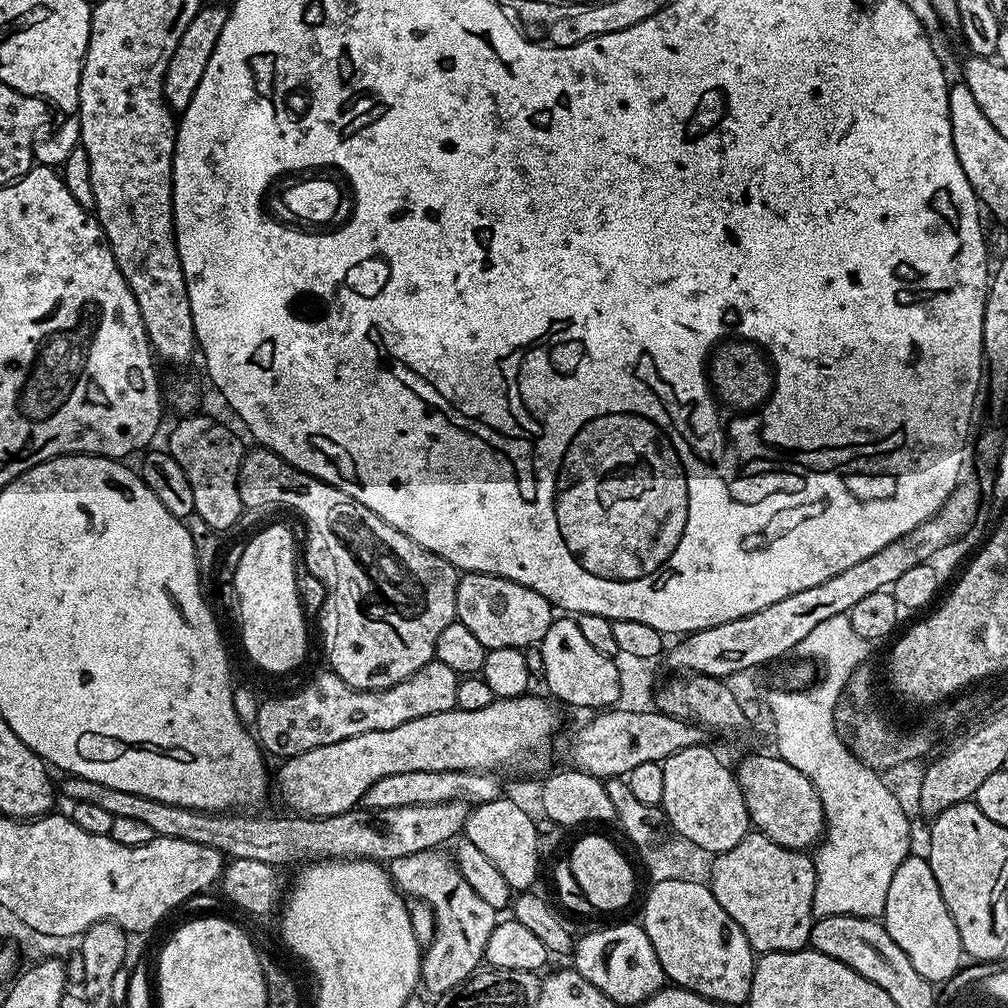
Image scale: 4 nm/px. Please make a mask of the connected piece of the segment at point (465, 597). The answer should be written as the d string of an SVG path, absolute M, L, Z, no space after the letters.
M468 572L460 576L455 592L455 610L457 621L473 631L474 638L478 639L486 650L525 650L539 645L554 619L554 606L546 598L542 598L542 594L518 582L481 572Z

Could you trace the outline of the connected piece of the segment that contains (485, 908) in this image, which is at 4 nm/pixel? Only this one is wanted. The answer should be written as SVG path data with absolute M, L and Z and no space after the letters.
M440 848L418 850L418 854L406 854L406 858L394 858L387 861L386 867L388 875L405 897L413 901L425 900L432 907L432 916L436 919L436 933L433 934L429 944L427 941L420 958L420 984L426 991L432 992L433 997L441 996L467 980L484 964L486 942L490 942L490 934L494 934L494 926L498 922L498 909L489 906L487 902L482 902L482 897L474 894L470 882L462 878L455 859L449 853L447 856Z

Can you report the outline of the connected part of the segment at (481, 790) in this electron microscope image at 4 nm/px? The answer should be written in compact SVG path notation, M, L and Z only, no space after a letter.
M414 770L410 774L390 774L370 790L366 790L362 801L363 807L374 810L390 810L392 806L422 806L437 804L447 800L467 800L477 804L485 804L491 800L501 799L499 775L490 772L431 772L430 770Z

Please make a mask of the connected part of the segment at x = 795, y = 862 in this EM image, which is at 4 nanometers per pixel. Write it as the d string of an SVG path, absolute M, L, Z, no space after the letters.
M752 830L738 846L715 853L713 860L710 887L714 898L742 926L753 953L798 952L809 947L816 862L807 851L778 846Z

